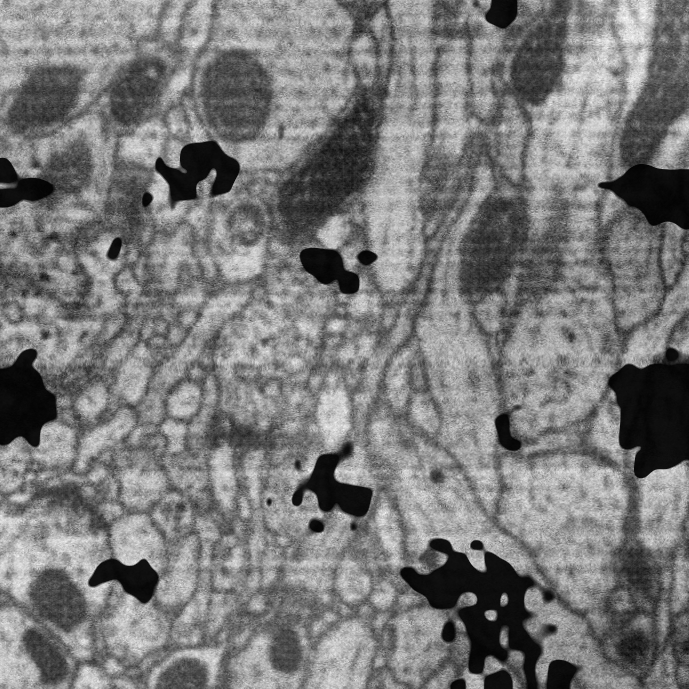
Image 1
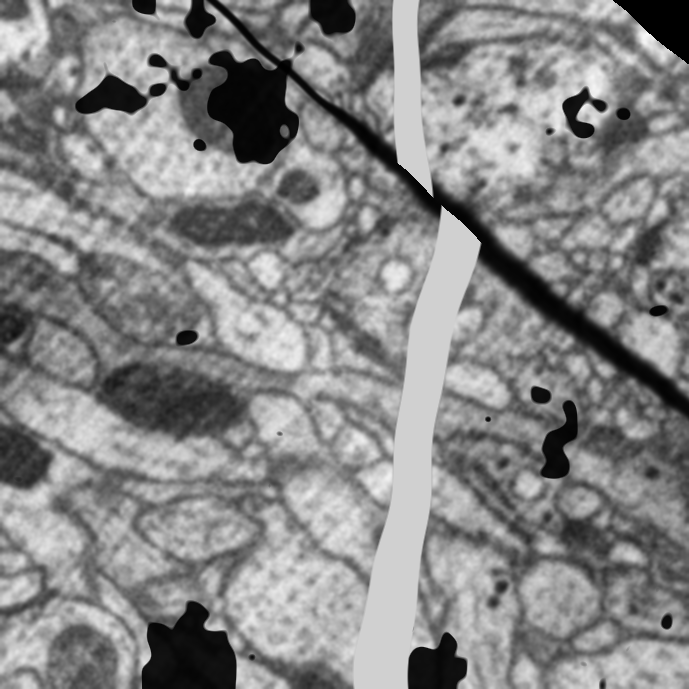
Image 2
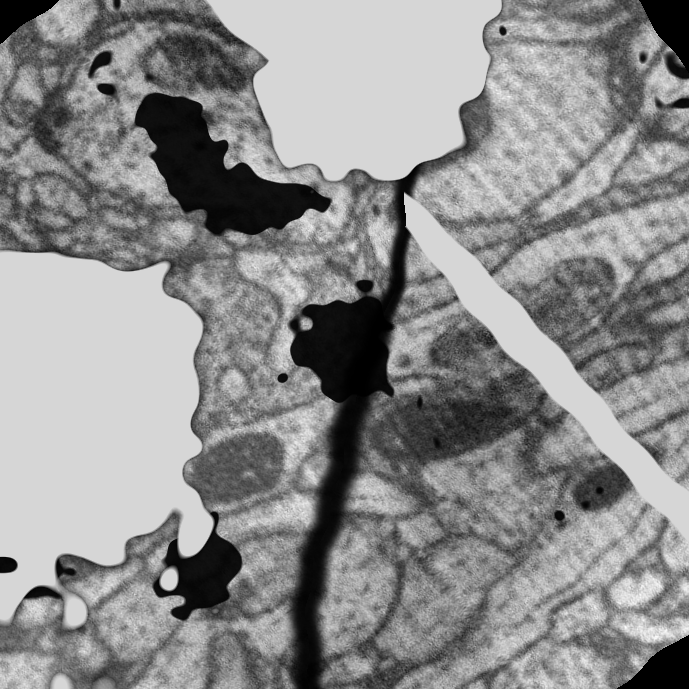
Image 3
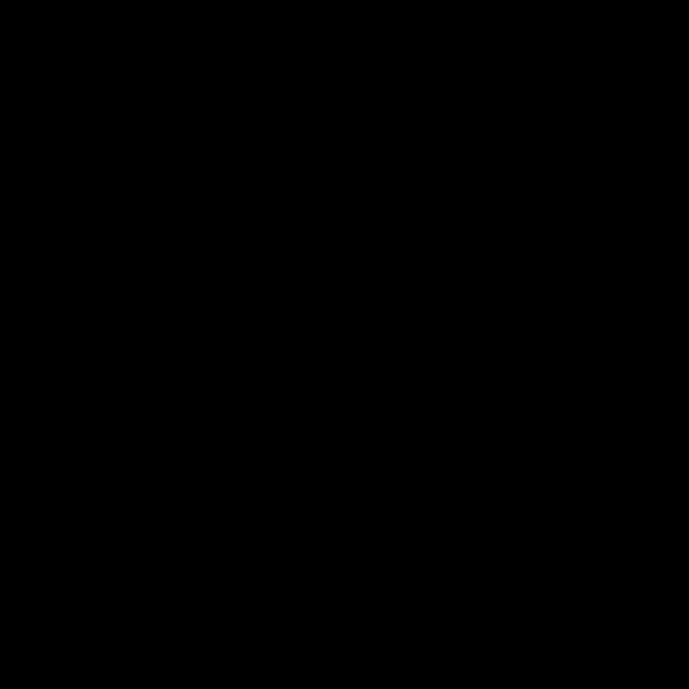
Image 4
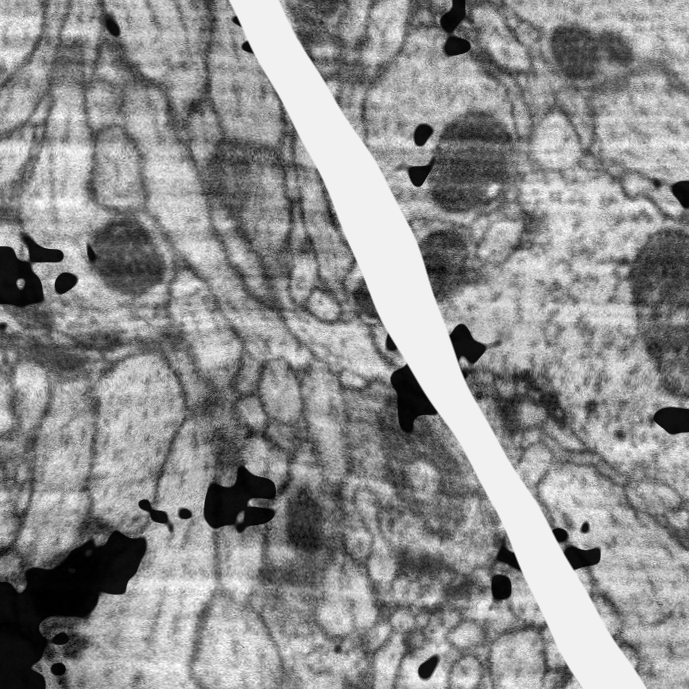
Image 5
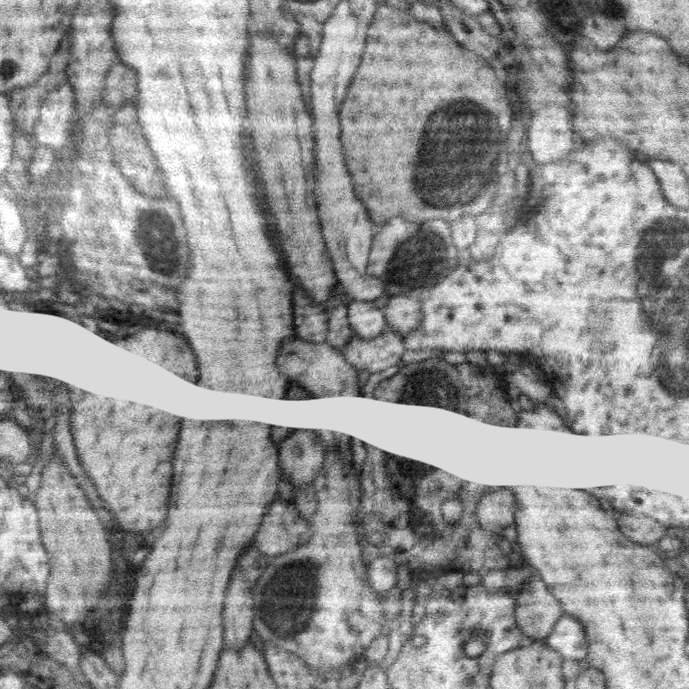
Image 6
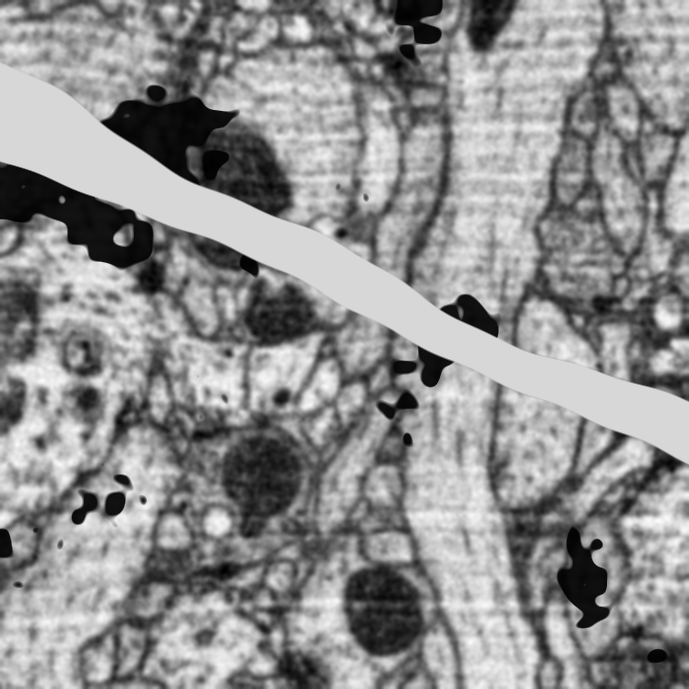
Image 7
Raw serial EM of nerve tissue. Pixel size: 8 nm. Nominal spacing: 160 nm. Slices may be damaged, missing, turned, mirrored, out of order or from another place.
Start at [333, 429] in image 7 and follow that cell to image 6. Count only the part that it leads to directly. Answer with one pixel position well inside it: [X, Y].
[379, 353]

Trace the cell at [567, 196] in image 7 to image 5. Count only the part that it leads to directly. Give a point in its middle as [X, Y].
[116, 185]

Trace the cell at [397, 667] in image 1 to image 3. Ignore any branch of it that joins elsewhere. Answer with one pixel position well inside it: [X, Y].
[135, 622]

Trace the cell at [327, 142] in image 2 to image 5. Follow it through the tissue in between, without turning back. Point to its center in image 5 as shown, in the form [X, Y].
[503, 236]

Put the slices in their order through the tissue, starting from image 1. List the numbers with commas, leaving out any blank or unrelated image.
1, 2, 3, 5, 6, 7

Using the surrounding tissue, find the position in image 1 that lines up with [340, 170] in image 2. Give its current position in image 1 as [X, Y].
[218, 243]

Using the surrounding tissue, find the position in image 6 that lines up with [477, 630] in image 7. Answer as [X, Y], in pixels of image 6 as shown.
[195, 629]

